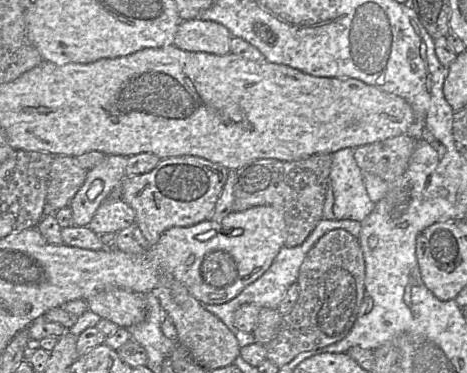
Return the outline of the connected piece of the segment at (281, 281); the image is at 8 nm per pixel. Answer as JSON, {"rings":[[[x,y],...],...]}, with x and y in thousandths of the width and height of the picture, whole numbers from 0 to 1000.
{"rings":[[[690,584],[647,654],[632,662],[606,660],[576,721],[546,756],[525,769],[501,802],[471,818],[439,815],[439,828],[467,850],[488,877],[488,882],[503,898],[514,933],[544,922],[548,914],[540,893],[518,890],[501,874],[499,855],[503,834],[514,820],[529,812],[546,812],[561,826],[593,828],[615,791],[619,769],[636,753],[642,713],[651,700],[657,676],[694,627],[715,614],[737,614],[758,635],[767,638],[773,619],[773,595],[760,590],[700,590]]]}

